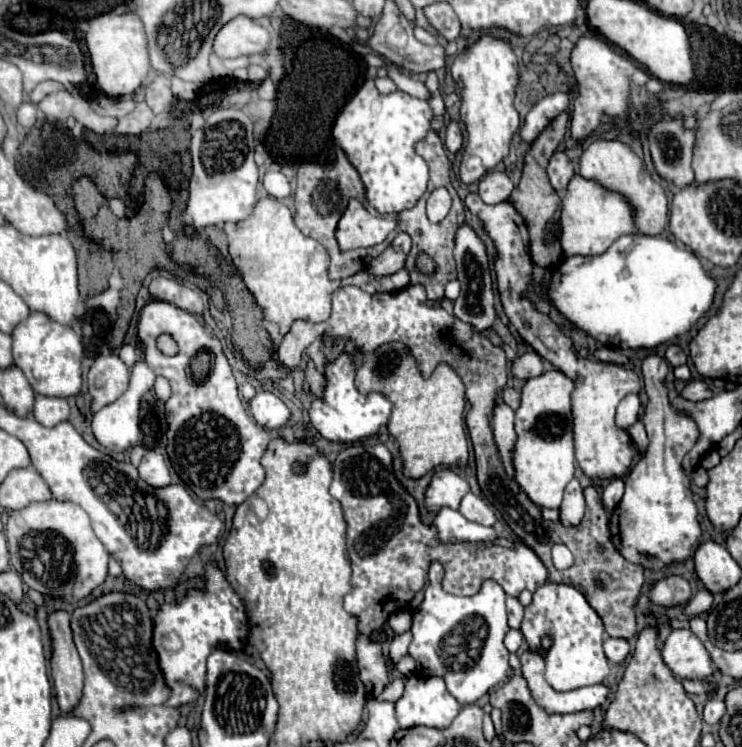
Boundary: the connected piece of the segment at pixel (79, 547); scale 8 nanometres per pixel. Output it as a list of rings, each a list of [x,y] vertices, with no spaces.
[[[47,500],[47,502],[33,502],[23,510],[13,510],[9,512],[5,524],[5,536],[11,554],[11,566],[17,572],[21,572],[21,578],[29,588],[41,592],[43,596],[61,598],[65,602],[77,602],[87,594],[91,594],[91,590],[103,584],[103,580],[107,578],[107,550],[93,534],[85,510],[73,502]]]

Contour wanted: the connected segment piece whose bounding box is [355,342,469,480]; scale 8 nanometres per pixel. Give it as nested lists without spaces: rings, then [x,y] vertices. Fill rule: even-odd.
[[[389,342],[365,356],[361,368],[357,370],[355,386],[361,394],[379,392],[391,402],[393,408],[387,428],[399,444],[403,474],[407,478],[417,480],[439,464],[459,468],[467,464],[469,446],[463,424],[465,386],[451,366],[439,364],[433,376],[423,378],[407,346],[401,342]]]

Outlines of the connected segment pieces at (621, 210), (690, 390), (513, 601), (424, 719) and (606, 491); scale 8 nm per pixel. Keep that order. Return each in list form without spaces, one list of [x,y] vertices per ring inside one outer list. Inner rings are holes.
[[[579,174],[567,186],[567,194],[563,198],[563,212],[560,218],[561,248],[565,256],[597,256],[603,254],[619,236],[635,232],[633,210],[631,204],[617,192],[609,192],[595,184],[593,180],[585,180]]]
[[[689,380],[687,386],[683,388],[681,396],[687,398],[687,400],[695,400],[695,402],[697,402],[697,400],[707,400],[707,398],[711,398],[711,396],[713,396],[713,390],[711,390],[709,384],[703,382],[703,380]]]
[[[509,596],[507,598],[507,614],[509,614],[509,628],[515,628],[515,630],[519,630],[519,626],[521,626],[521,620],[523,620],[523,606],[519,604],[519,600],[517,598],[513,598],[513,596]]]
[[[409,676],[405,680],[403,696],[395,702],[395,716],[399,720],[399,726],[411,728],[411,726],[431,726],[431,728],[447,728],[459,714],[461,704],[447,692],[445,682],[437,676]]]
[[[614,478],[612,479],[604,488],[603,488],[603,506],[605,510],[613,510],[615,504],[621,500],[624,494],[625,484],[623,478]]]

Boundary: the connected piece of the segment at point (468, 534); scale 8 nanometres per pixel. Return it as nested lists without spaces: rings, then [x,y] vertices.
[[[441,508],[433,518],[437,530],[437,540],[441,544],[461,544],[461,542],[493,542],[497,538],[493,528],[479,526],[463,518],[457,510]]]

